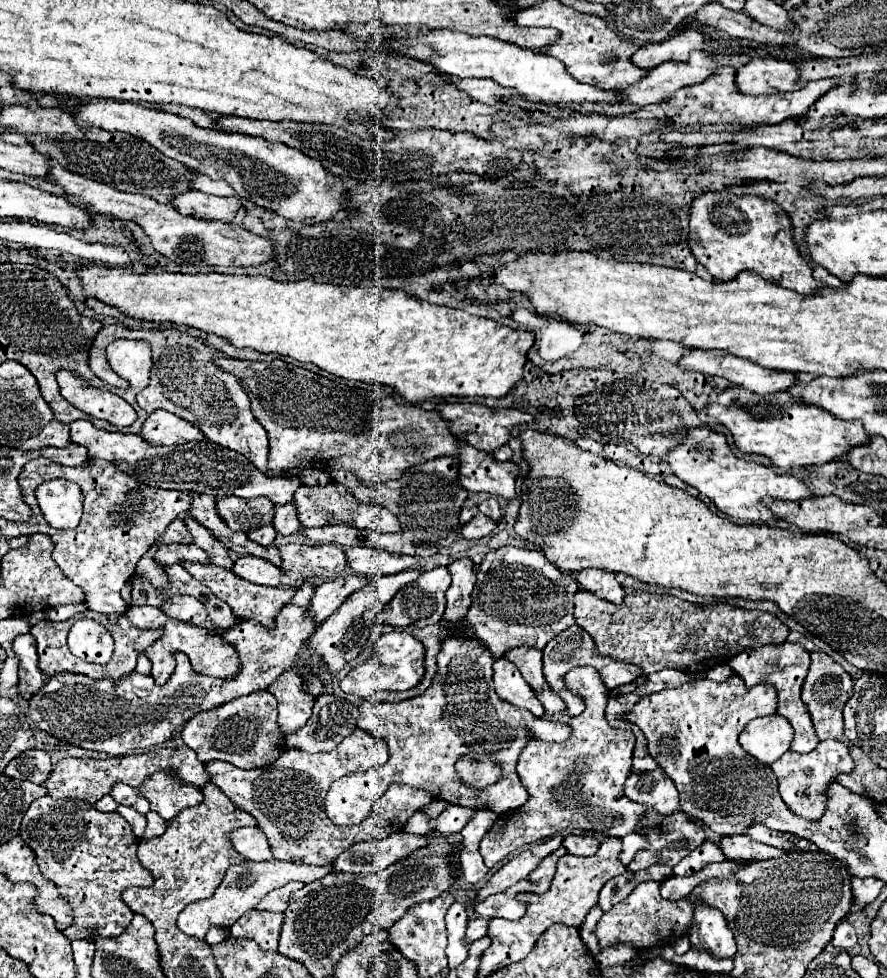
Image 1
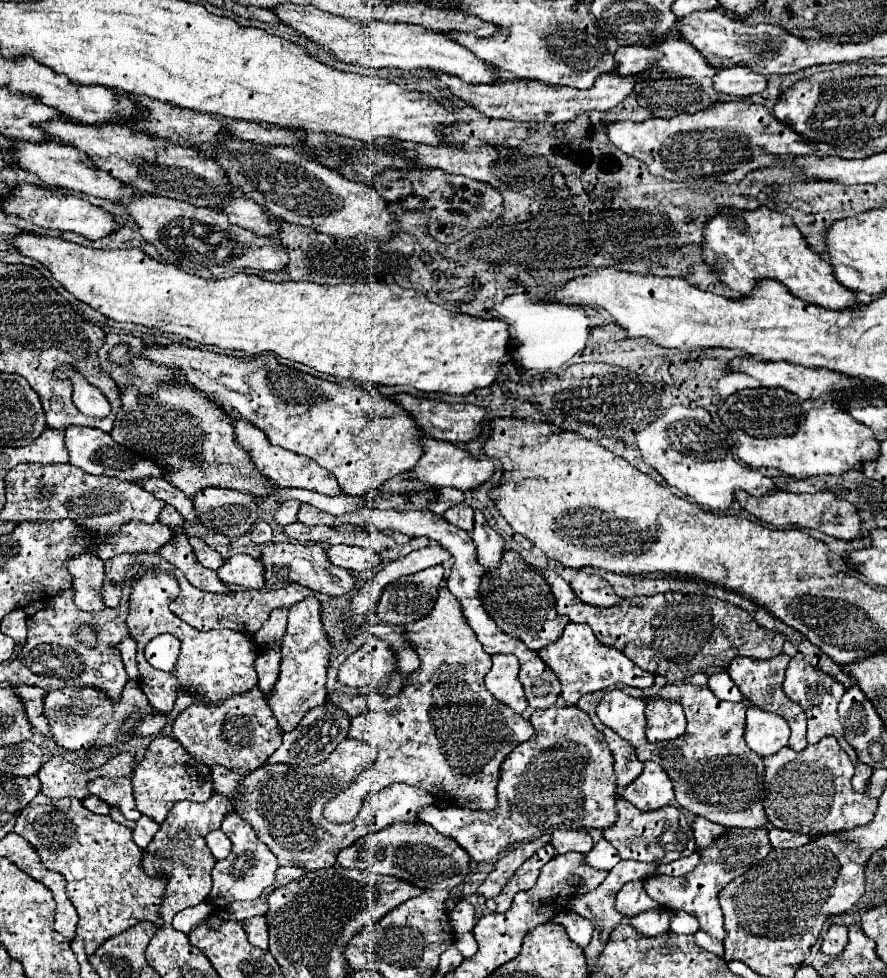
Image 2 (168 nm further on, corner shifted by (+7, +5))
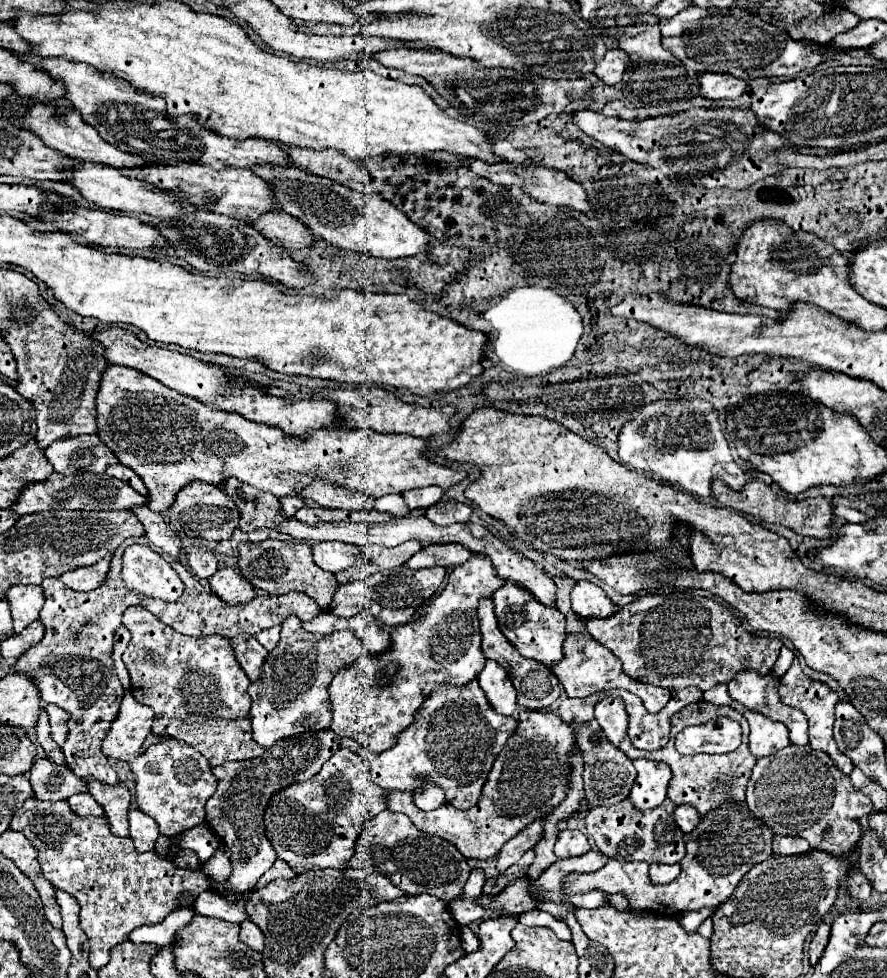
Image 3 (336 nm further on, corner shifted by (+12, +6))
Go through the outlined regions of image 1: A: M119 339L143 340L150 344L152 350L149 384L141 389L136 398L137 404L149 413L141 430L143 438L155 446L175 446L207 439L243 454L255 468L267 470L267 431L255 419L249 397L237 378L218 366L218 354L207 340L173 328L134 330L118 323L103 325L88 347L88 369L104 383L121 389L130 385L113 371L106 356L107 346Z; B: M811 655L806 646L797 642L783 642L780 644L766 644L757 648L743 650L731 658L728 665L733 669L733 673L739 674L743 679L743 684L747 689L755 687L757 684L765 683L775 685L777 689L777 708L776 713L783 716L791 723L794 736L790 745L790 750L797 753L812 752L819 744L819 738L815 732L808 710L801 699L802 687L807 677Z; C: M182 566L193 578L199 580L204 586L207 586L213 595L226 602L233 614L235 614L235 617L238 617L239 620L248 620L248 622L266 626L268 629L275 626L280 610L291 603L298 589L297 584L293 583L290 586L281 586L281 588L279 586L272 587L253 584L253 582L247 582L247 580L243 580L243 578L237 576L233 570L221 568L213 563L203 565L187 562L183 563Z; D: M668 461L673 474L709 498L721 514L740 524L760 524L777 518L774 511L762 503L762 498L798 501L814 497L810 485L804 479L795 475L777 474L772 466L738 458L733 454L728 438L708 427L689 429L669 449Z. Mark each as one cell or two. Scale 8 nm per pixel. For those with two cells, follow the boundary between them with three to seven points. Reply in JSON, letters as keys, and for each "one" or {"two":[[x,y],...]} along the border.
{"A":{"two":[[149,414],[155,409],[160,408],[170,411],[194,425],[205,438]]},"B":"one","C":"one","D":"one"}

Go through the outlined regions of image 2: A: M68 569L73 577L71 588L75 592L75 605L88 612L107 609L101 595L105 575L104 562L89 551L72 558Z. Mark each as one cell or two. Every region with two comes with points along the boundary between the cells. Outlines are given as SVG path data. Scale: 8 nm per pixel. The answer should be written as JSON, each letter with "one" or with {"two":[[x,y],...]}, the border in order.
{"A":"one"}

